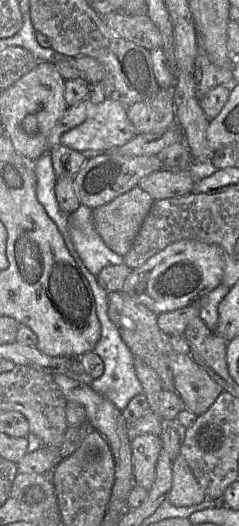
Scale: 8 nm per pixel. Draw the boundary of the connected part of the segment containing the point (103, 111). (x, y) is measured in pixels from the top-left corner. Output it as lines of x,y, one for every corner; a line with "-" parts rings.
96,98
88,118
64,133
60,145
86,154
104,153
127,144
136,135
137,132
128,118
126,106
119,101

